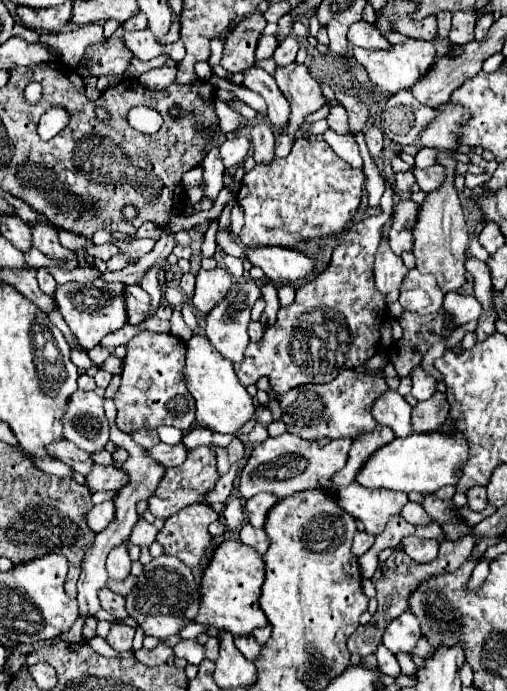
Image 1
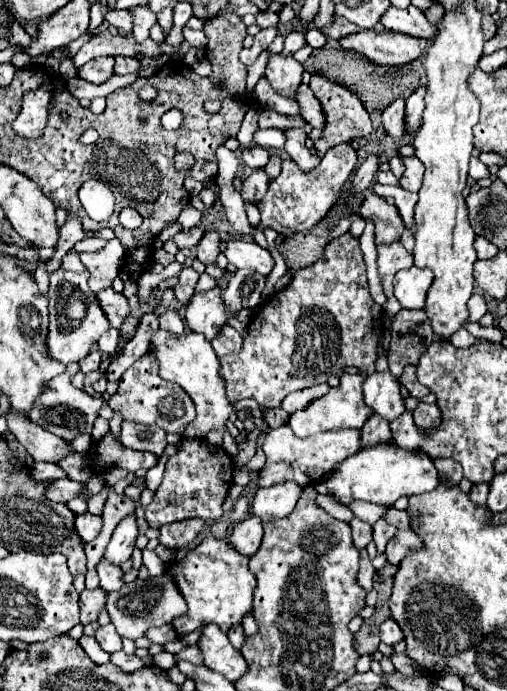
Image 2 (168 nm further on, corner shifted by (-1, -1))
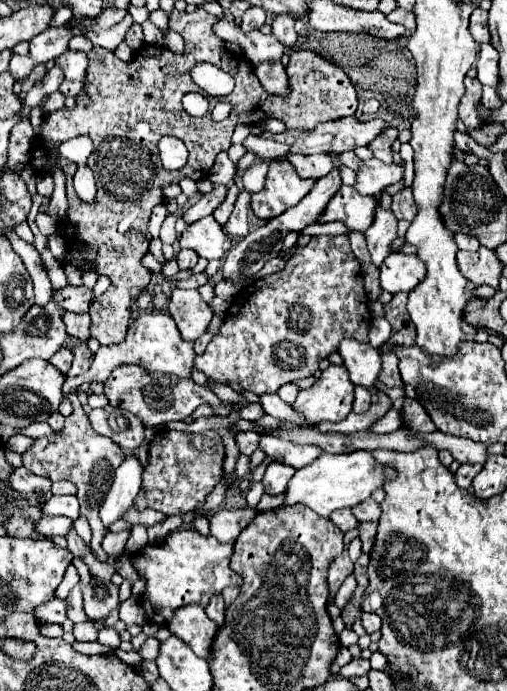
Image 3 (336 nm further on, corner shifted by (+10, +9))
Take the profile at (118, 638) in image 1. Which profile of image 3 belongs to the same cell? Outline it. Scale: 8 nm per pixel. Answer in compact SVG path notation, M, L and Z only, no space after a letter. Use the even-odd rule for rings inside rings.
M87 619L83 623L77 623L75 629L73 629L73 635L77 641L97 641L97 635L99 635L99 627L95 621Z

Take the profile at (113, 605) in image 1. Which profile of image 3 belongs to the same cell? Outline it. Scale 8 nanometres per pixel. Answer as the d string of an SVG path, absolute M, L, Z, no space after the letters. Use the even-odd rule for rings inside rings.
M53 599L45 605L41 605L41 609L37 609L37 613L41 613L41 617L45 617L45 621L65 623L67 621L67 599Z

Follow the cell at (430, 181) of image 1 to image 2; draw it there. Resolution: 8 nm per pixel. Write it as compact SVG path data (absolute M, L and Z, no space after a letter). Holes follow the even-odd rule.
M402 157L402 161L404 161L404 165L406 165L406 171L404 171L404 175L398 179L398 183L400 183L402 189L418 193L418 189L420 189L420 185L422 185L424 165L422 165L416 157Z

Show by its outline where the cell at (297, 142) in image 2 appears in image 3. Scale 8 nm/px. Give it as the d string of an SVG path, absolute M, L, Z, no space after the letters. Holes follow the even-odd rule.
M287 153L285 159L297 169L299 177L319 179L333 169L333 155L331 153L323 153L323 155L293 155L293 153Z

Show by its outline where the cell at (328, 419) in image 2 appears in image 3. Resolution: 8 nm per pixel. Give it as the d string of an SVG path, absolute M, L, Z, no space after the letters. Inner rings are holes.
M329 365L309 389L297 395L293 409L309 423L343 421L353 409L353 393L355 385L347 369L343 365Z

